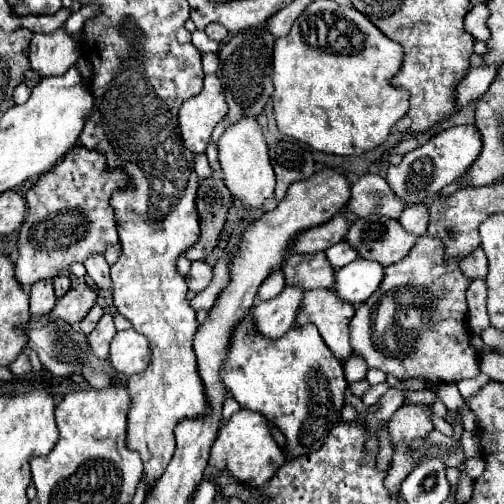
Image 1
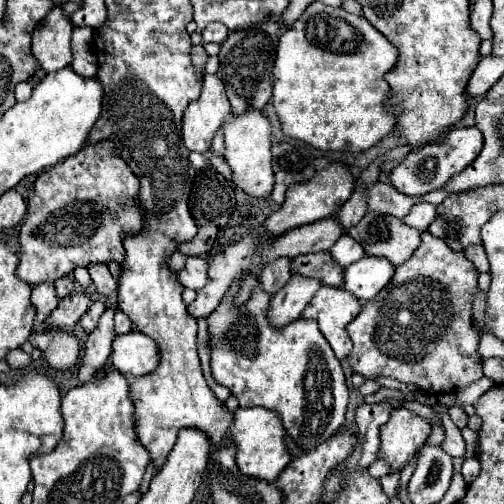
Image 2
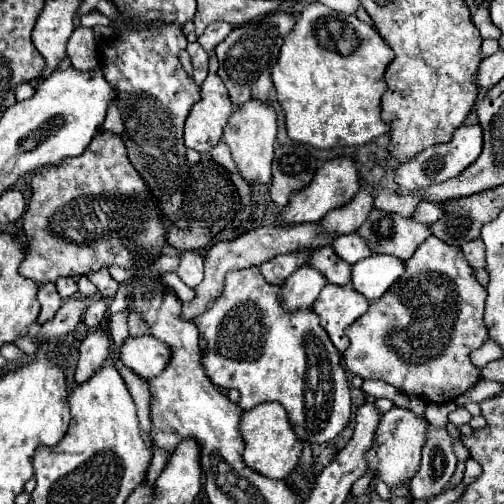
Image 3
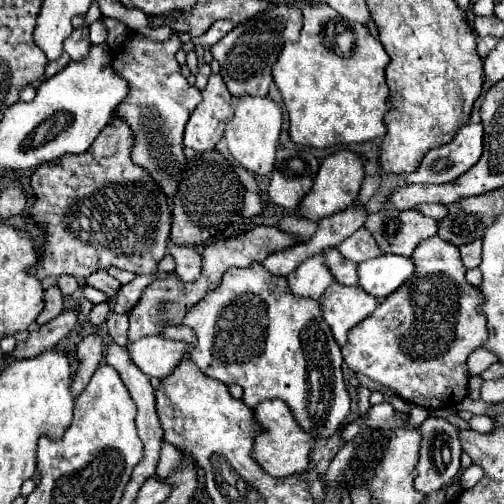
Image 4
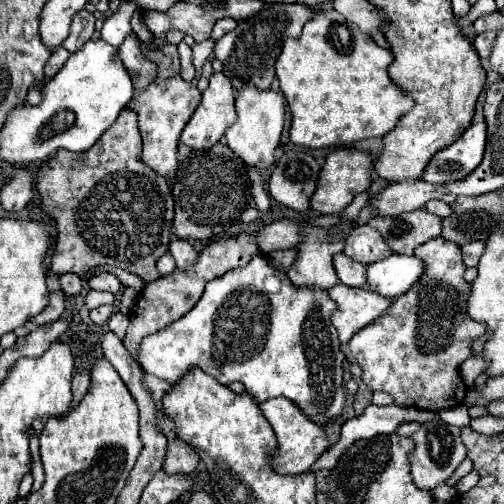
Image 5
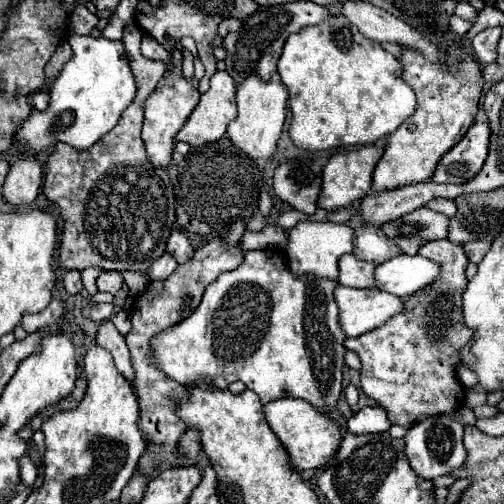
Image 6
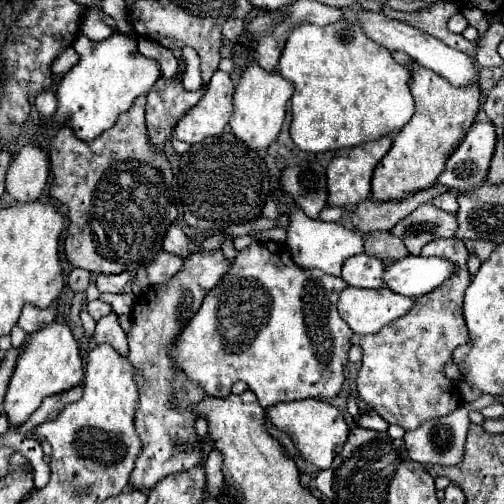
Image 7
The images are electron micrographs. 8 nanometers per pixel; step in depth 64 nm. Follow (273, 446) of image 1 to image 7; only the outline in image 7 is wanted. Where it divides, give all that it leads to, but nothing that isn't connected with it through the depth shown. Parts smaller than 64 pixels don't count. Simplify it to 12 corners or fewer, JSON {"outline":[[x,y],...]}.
{"outline":[[326,400],[268,408],[302,458],[320,470],[348,442],[350,426]]}

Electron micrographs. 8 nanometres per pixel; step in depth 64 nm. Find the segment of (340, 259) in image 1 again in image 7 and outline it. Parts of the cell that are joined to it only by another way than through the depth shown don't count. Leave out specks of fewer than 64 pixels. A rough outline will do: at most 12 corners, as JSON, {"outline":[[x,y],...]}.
{"outline":[[392,232],[370,234],[366,254],[400,260],[406,244]]}

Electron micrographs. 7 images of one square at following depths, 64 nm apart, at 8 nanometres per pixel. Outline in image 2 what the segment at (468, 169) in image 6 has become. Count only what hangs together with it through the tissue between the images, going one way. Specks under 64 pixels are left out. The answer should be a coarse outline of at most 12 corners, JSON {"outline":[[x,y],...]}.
{"outline":[[476,126],[408,154],[390,172],[408,196],[432,192],[482,150]]}

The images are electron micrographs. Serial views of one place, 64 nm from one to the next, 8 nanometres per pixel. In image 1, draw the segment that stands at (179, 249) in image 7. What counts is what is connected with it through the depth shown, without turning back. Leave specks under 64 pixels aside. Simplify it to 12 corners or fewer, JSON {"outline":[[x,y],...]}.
{"outline":[[204,260],[192,262],[186,284],[202,292],[212,280],[212,268]]}

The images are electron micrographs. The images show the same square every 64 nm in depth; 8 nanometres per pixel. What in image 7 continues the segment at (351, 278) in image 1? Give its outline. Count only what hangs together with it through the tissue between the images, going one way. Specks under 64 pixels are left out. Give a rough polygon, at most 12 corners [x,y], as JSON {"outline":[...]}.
{"outline":[[406,256],[386,286],[420,298],[456,274],[446,258]]}

